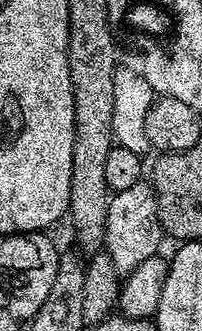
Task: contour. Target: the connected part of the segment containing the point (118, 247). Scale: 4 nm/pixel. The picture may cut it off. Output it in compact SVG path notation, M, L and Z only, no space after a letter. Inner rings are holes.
M143 182L110 196L106 215L104 252L110 256L118 273L130 273L145 259L159 255L160 248L158 247L161 246L162 240L164 241L164 233L158 217L153 183Z

